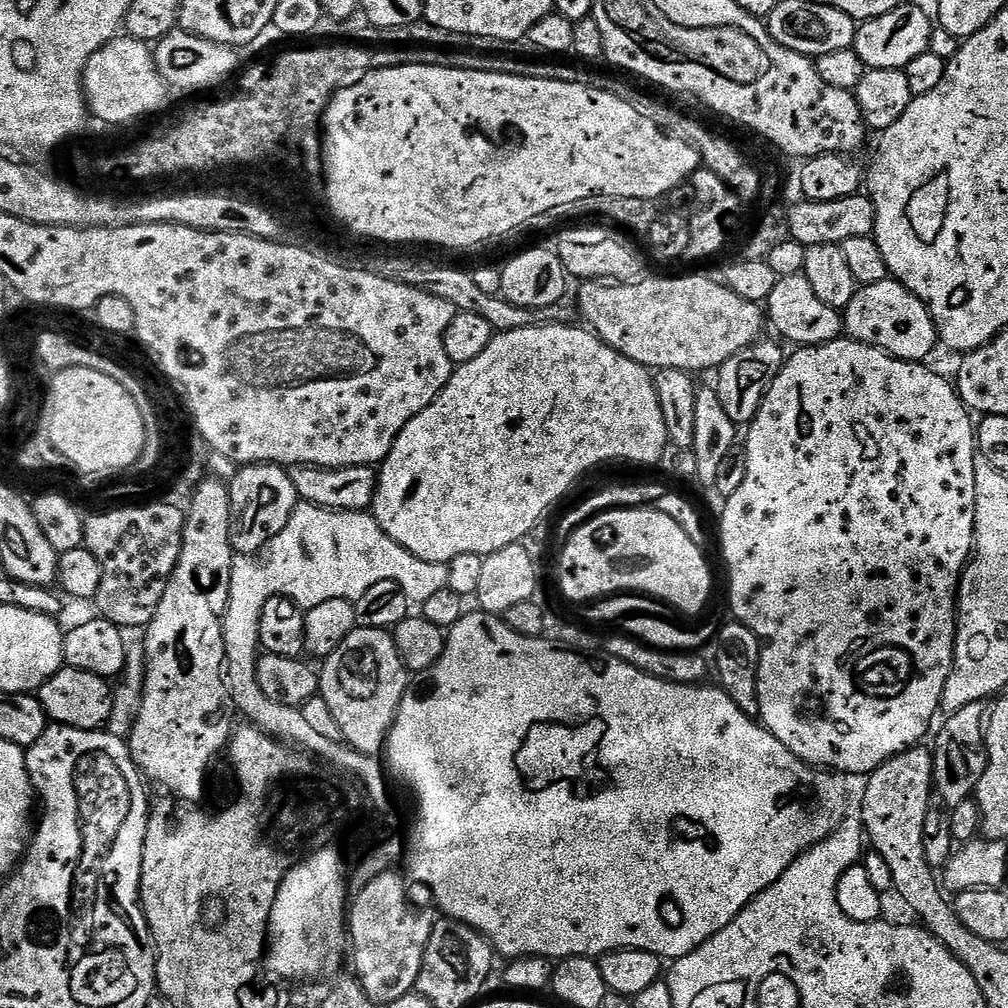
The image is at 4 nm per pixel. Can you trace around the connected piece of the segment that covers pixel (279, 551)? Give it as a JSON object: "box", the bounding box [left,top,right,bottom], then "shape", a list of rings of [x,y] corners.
{"box":[222,502,448,754],"shape":[[[303,502],[297,503],[290,522],[282,526],[282,534],[273,538],[261,552],[254,556],[237,555],[233,559],[228,606],[222,617],[226,683],[231,703],[240,707],[249,725],[305,753],[311,754],[316,749],[318,734],[304,721],[300,709],[270,702],[270,698],[262,694],[262,686],[258,686],[256,662],[262,606],[275,596],[289,596],[305,610],[322,606],[322,602],[334,598],[355,602],[374,582],[398,582],[409,602],[423,606],[426,598],[448,586],[448,566],[426,562],[398,546],[368,512],[334,512]]]}

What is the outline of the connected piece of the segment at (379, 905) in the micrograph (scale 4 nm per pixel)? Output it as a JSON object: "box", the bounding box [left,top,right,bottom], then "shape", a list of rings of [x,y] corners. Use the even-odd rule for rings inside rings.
{"box":[346,870,438,1006],"shape":[[[396,870],[382,873],[355,893],[346,917],[346,932],[350,937],[350,958],[356,962],[355,975],[366,994],[378,1006],[398,1002],[415,989],[418,974],[424,965],[426,946],[438,916],[435,911],[412,908],[404,880]]]}

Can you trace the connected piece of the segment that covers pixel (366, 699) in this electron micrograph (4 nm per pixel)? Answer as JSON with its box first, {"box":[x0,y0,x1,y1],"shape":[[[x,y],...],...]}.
{"box":[318,626,410,756],"shape":[[[358,626],[338,649],[325,657],[323,664],[318,674],[318,692],[342,730],[343,741],[367,756],[379,755],[387,745],[397,708],[410,684],[410,674],[398,654],[395,637],[387,629]]]}

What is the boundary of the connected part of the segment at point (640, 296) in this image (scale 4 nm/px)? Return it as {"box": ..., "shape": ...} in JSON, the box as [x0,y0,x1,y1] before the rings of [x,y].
{"box":[580,276,766,374],"shape":[[[656,276],[653,280],[637,279],[635,282],[604,282],[599,280],[589,280],[581,283],[580,287],[580,312],[584,315],[583,323],[587,325],[591,331],[595,332],[605,344],[609,344],[615,352],[621,352],[626,358],[630,358],[634,362],[638,362],[642,367],[649,370],[659,370],[661,368],[673,368],[674,370],[682,370],[699,374],[707,368],[711,370],[719,369],[733,356],[738,354],[738,350],[742,350],[746,346],[755,344],[761,339],[763,328],[766,328],[766,316],[762,311],[761,305],[750,302],[746,298],[738,298],[738,294],[734,294],[719,279],[711,280],[708,276]]]}

